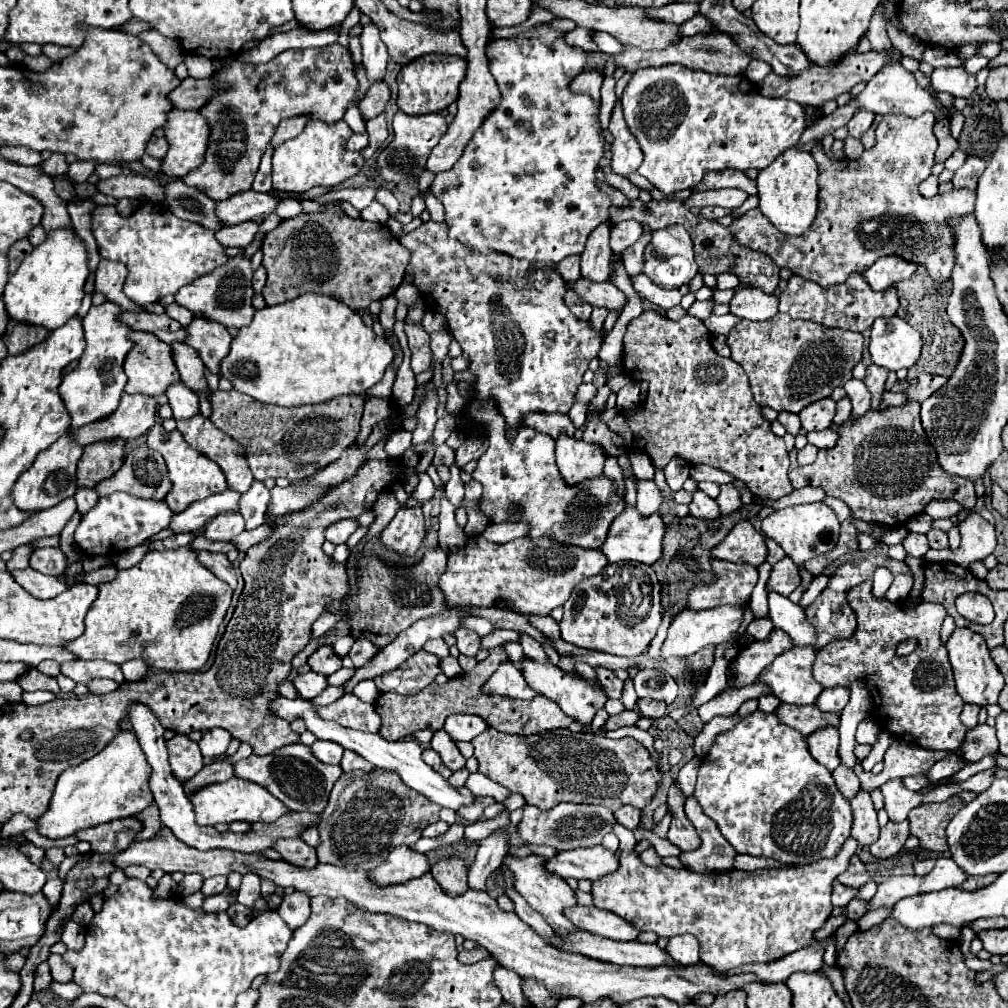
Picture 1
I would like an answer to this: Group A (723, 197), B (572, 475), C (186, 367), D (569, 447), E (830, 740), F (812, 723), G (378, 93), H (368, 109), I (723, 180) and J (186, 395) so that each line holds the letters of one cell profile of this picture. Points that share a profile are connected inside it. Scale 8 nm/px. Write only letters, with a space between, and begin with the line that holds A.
A
B D
C
E
F
G H
I
J

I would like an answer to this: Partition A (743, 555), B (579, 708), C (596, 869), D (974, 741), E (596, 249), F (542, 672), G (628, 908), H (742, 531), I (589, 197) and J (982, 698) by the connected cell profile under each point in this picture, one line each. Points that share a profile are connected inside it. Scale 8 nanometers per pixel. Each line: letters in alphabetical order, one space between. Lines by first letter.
A H
B F
C
D
E
G
I
J

